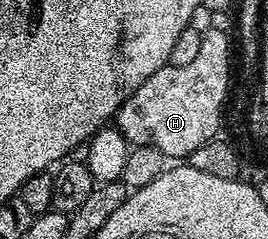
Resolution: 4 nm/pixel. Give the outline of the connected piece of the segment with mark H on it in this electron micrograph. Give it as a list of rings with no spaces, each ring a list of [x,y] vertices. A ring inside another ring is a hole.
[[[225,31],[202,34],[202,45],[190,65],[159,67],[132,96],[120,106],[114,116],[114,126],[135,146],[154,146],[169,160],[180,161],[206,145],[208,135],[215,130],[220,100],[223,99],[227,65],[234,59],[230,35]]]

